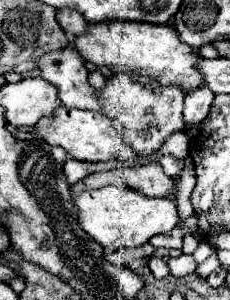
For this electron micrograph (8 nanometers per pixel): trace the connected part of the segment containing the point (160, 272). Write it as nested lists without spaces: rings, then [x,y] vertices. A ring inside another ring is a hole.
[[[152,256],[148,266],[157,279],[165,278],[170,273],[167,263],[161,257]]]

